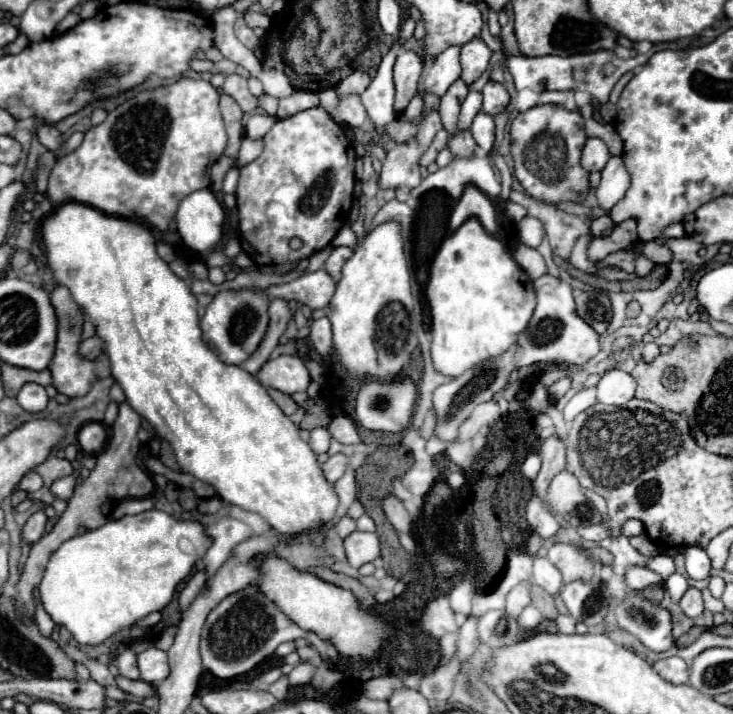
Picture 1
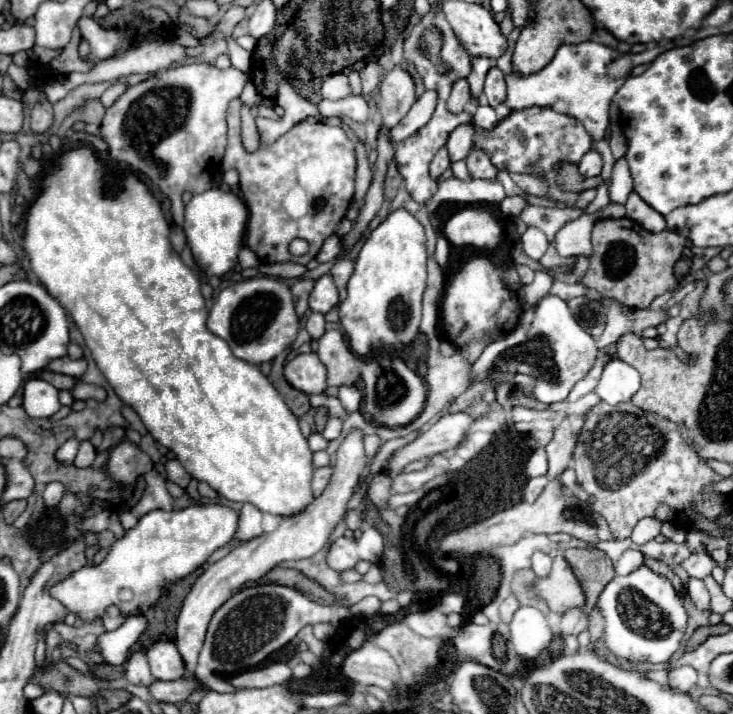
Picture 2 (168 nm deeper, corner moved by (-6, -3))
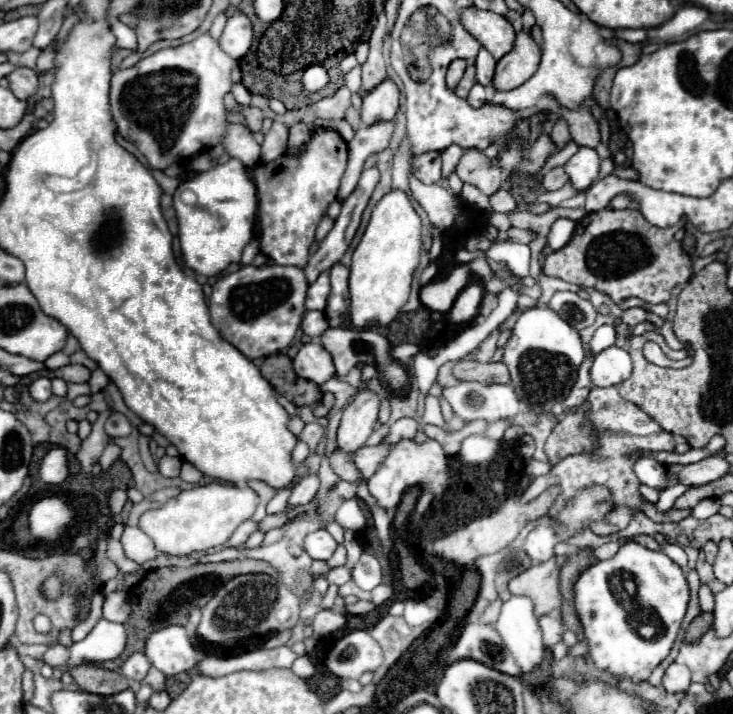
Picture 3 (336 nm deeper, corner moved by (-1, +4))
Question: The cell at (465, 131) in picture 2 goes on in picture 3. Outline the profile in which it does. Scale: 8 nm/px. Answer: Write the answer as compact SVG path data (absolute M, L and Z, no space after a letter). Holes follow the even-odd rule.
M450 145L440 153L442 155L442 175L444 177L448 177L454 171L454 167L458 165L462 153L464 153L464 149L460 145Z

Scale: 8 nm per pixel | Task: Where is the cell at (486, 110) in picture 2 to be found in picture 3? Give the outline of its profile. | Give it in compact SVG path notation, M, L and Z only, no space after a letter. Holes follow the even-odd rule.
M476 83L476 85L470 89L470 95L468 95L466 101L468 101L472 107L482 107L482 105L486 103L486 91L484 91L484 87Z

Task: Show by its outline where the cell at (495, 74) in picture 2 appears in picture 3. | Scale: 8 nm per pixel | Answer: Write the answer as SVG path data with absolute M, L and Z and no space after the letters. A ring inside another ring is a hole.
M480 49L478 57L476 57L476 79L478 79L478 83L484 87L490 87L494 81L494 71L496 71L496 59L486 49Z

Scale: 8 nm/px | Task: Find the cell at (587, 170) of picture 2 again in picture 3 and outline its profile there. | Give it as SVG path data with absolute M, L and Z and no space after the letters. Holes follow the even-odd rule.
M580 147L566 163L566 173L570 177L572 187L578 191L588 189L598 175L598 167L600 167L600 159L596 151L590 147Z

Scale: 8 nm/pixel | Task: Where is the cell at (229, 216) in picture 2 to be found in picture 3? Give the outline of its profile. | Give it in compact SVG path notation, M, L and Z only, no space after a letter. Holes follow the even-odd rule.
M226 161L214 169L184 181L174 191L174 209L178 217L178 239L186 267L194 273L212 277L224 271L230 263L238 263L242 249L252 239L256 217L256 187L250 171L240 161ZM192 193L192 199L186 195Z

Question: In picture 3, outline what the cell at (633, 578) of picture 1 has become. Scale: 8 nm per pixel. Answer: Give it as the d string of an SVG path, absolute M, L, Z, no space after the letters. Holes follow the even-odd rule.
M612 539L612 541L608 541L608 543L600 545L600 547L596 547L596 549L594 549L594 555L596 555L598 559L612 559L612 557L618 553L618 549L620 549L624 543L628 543L628 541L630 541L630 539L626 539L626 541Z

